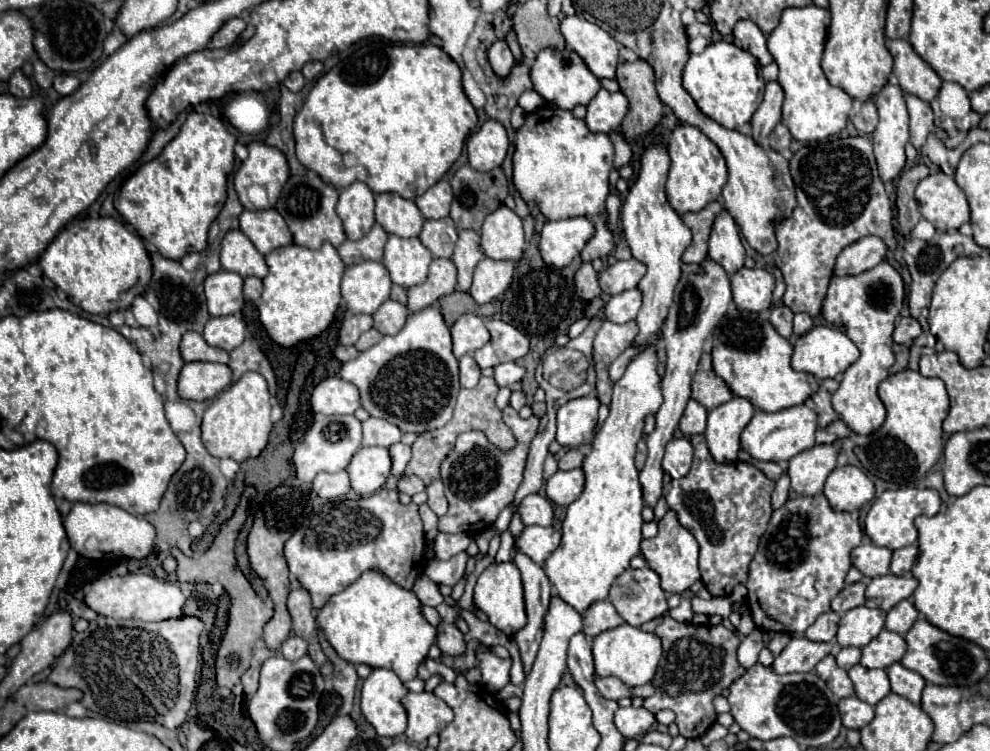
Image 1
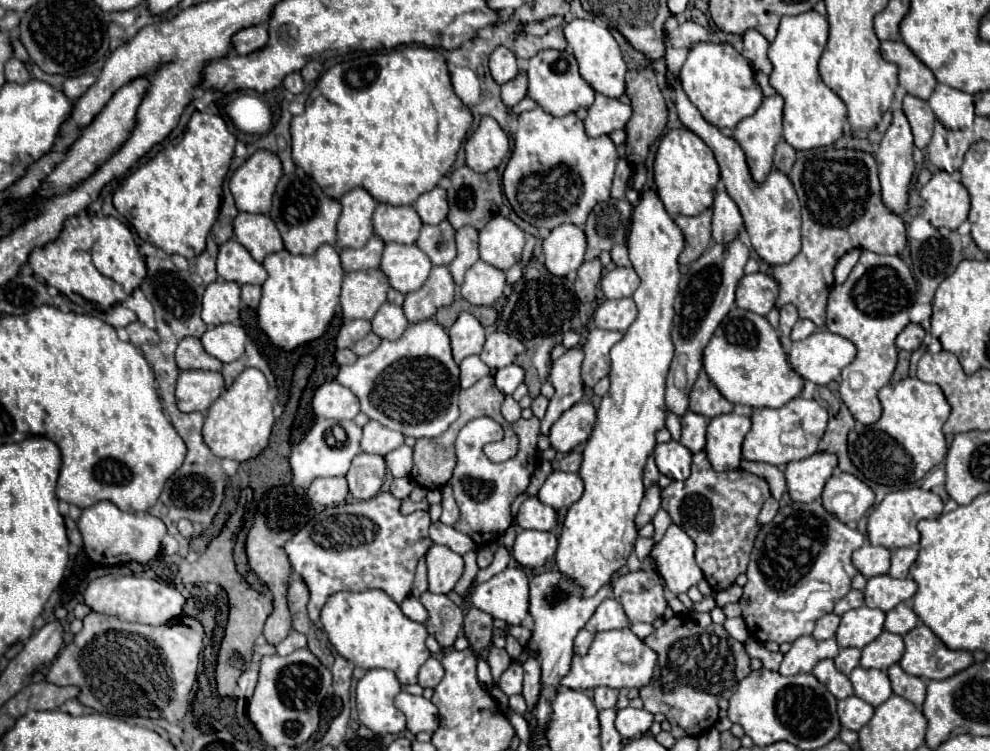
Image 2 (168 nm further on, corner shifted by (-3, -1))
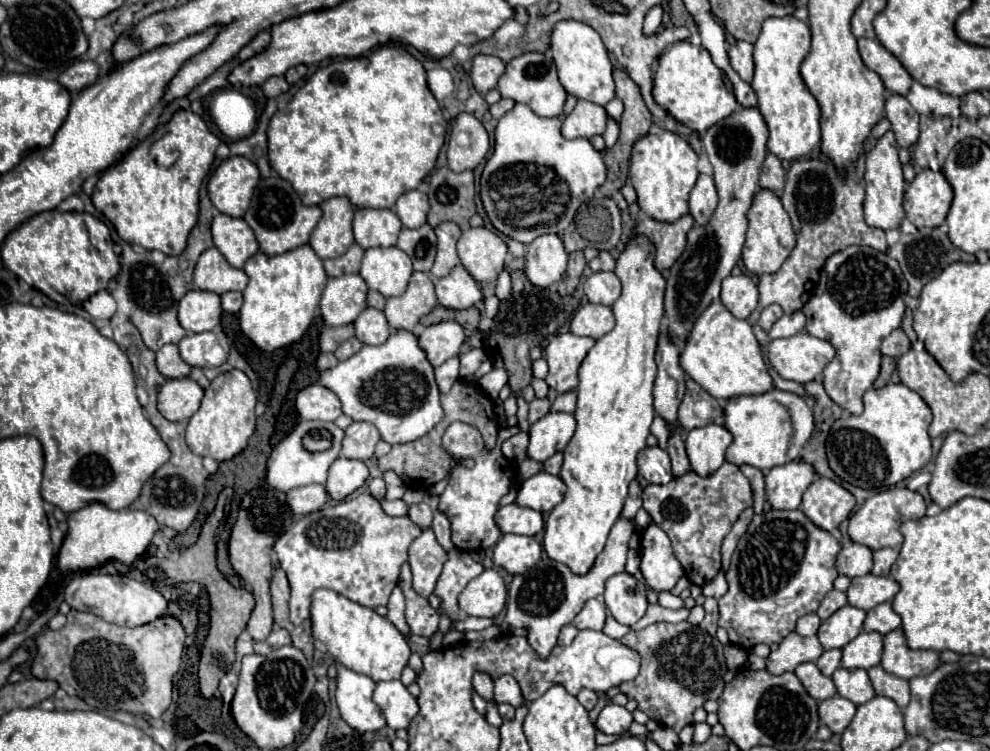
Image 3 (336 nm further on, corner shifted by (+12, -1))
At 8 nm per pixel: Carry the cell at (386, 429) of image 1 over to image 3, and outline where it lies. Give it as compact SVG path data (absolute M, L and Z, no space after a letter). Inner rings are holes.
M352 422L342 440L342 456L368 460L380 442L380 432L370 422Z

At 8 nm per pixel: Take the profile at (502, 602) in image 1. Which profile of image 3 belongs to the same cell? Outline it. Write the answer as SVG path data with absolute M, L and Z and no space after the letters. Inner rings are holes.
M492 568L484 570L460 592L458 606L468 616L496 618L506 606L506 586L502 576Z

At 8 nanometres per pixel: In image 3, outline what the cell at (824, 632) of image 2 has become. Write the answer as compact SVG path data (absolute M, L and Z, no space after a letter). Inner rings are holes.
M804 614L796 622L796 632L800 636L814 636L818 632L818 628L820 628L818 614Z

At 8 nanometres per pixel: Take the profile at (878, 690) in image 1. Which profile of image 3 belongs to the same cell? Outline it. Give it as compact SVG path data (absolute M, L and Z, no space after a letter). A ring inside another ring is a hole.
M838 668L832 674L832 680L834 680L836 688L838 688L838 694L848 698L856 706L860 706L860 704L864 704L864 702L868 702L868 700L872 700L876 696L866 670L860 670L860 668L856 668L856 670Z

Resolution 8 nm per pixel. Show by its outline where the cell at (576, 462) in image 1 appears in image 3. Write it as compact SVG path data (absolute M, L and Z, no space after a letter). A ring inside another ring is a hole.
M558 452L558 454L554 454L552 458L548 458L548 460L544 462L544 472L548 472L548 474L558 476L560 468L562 468L562 454L560 454L560 452Z

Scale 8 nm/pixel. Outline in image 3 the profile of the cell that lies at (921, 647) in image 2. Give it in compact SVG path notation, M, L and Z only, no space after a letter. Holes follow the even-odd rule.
M896 628L884 636L880 666L892 676L910 680L936 670L940 666L940 658L934 650L910 650L906 646L904 632Z

